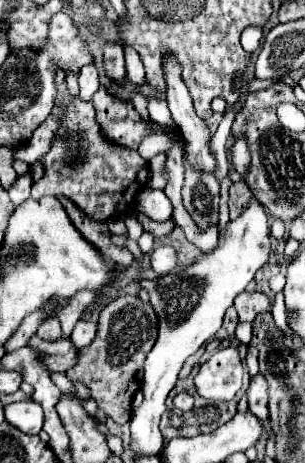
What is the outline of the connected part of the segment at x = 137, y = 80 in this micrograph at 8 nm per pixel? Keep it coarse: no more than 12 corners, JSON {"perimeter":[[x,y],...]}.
{"perimeter":[[124,46],[128,79],[140,88],[145,70],[139,54]]}

